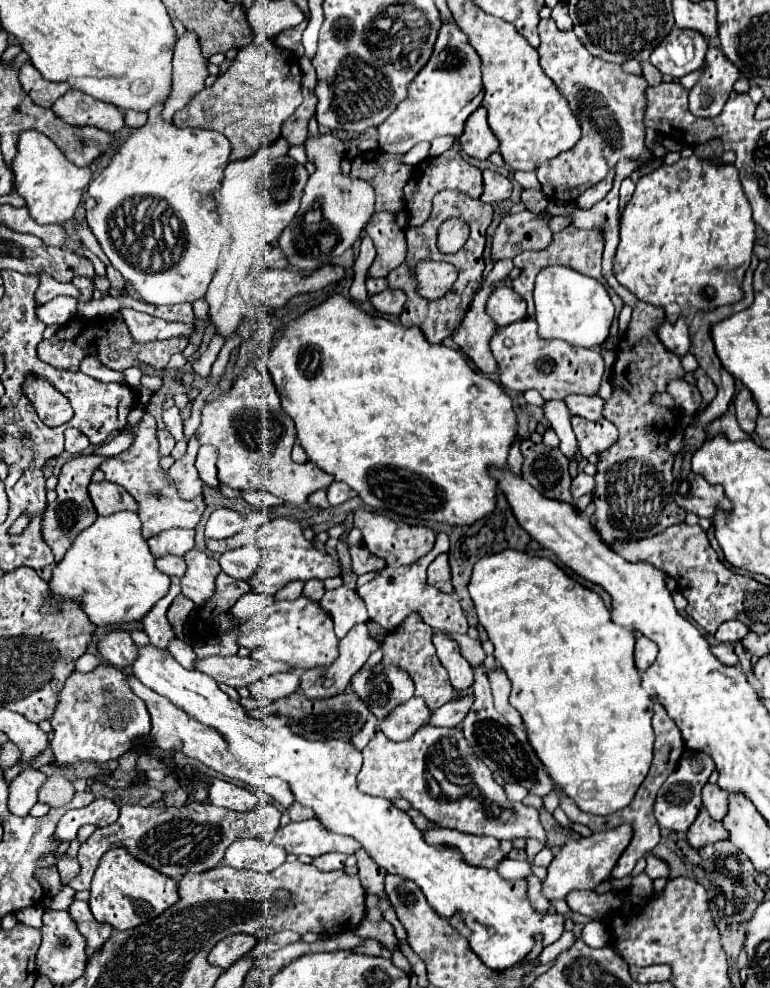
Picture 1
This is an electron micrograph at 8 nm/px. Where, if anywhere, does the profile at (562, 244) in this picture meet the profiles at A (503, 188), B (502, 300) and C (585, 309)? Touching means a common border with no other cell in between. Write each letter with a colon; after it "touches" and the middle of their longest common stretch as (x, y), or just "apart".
A: apart
B: touches (520, 295)
C: touches (565, 266)

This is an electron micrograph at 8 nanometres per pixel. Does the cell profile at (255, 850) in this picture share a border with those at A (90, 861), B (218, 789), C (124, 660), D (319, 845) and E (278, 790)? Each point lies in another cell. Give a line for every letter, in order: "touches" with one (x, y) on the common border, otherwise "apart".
A: touches (242, 838)
B: apart
C: apart
D: touches (280, 845)
E: apart

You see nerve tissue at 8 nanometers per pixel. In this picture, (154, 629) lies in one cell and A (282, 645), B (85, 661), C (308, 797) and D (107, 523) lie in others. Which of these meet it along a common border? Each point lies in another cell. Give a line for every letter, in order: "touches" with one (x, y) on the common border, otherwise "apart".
A: apart
B: apart
C: touches (158, 646)
D: touches (158, 600)

